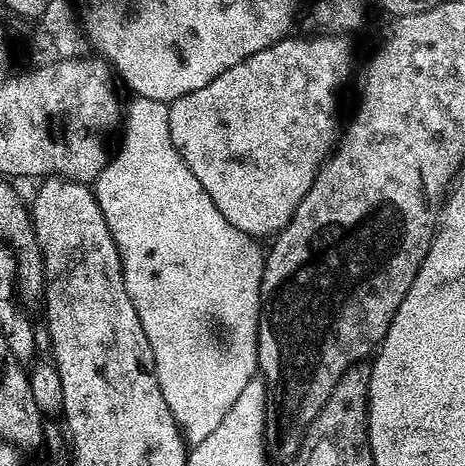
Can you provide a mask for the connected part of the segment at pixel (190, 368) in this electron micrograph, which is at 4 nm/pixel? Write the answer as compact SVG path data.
M144 96L132 101L131 110L125 114L123 145L116 152L114 149L107 167L93 181L93 191L119 251L125 286L133 302L133 310L137 310L141 330L145 332L145 338L149 340L149 346L153 350L155 377L159 379L161 394L165 394L165 402L179 425L184 441L194 446L213 434L213 429L221 423L221 418L229 414L229 406L237 402L241 390L245 390L250 380L256 379L259 348L253 348L251 336L231 338L227 344L229 348L215 348L211 338L193 338L193 334L197 334L201 326L195 318L193 332L193 278L181 278L177 274L175 280L175 238L183 234L185 242L193 248L191 256L197 256L205 236L211 236L211 216L217 218L217 206L213 206L213 198L205 194L205 186L197 182L193 170L185 166L181 154L173 146L173 138L169 134L168 105L162 100L150 100Z

